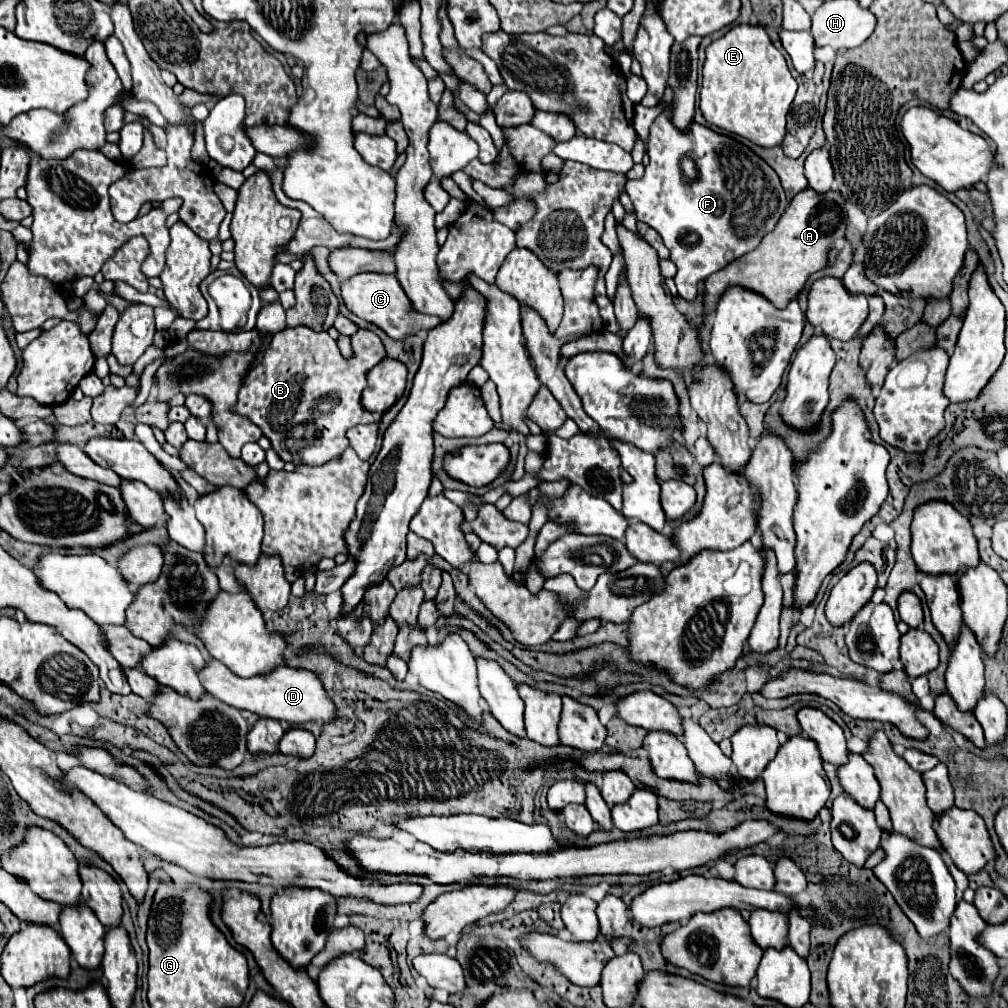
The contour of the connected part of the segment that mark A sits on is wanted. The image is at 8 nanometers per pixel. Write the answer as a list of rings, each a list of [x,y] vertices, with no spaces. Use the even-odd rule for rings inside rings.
[[[805,189],[797,197],[793,197],[793,201],[789,203],[787,211],[779,219],[777,227],[763,237],[763,241],[761,241],[761,245],[757,249],[753,249],[751,253],[743,255],[739,261],[733,261],[731,265],[727,265],[727,269],[721,269],[719,273],[713,273],[711,277],[705,279],[703,315],[711,315],[713,313],[715,305],[719,303],[719,297],[729,289],[729,285],[739,285],[743,289],[757,289],[757,293],[763,293],[763,297],[769,297],[769,301],[775,307],[787,307],[789,301],[793,301],[801,293],[801,289],[805,287],[807,279],[815,271],[821,271],[827,265],[829,247],[837,239],[845,237],[845,209],[841,207],[841,203],[843,203],[843,197],[839,193],[835,193],[835,191],[819,195],[813,189]]]

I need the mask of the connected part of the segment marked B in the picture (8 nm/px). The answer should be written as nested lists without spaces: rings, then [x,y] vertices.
[[[293,327],[277,333],[267,347],[261,363],[249,371],[249,377],[239,391],[239,399],[233,411],[241,417],[251,419],[271,441],[271,447],[285,463],[325,465],[327,461],[341,457],[341,453],[349,447],[349,441],[345,437],[347,429],[361,423],[373,423],[373,415],[361,407],[361,391],[367,387],[367,373],[387,357],[381,339],[367,329],[359,329],[355,337],[351,337],[351,345],[353,357],[343,359],[339,355],[337,343],[329,337],[329,333],[317,333],[307,327]]]

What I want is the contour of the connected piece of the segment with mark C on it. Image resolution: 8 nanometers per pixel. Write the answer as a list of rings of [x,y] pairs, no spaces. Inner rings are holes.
[[[359,273],[341,283],[341,297],[343,297],[347,309],[353,315],[377,325],[391,339],[405,339],[407,335],[411,335],[417,329],[433,329],[437,325],[435,317],[419,315],[419,313],[411,311],[411,303],[407,299],[407,295],[403,293],[403,289],[401,289],[401,285],[399,285],[395,275]]]

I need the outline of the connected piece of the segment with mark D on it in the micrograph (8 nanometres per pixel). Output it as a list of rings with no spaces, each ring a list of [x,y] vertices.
[[[209,659],[199,669],[199,681],[207,693],[225,701],[231,707],[251,711],[259,717],[285,721],[285,723],[305,723],[305,721],[331,721],[335,719],[335,707],[327,697],[319,677],[311,671],[289,669],[279,665],[275,673],[267,673],[267,677],[247,677],[241,679],[231,673],[223,663]]]

